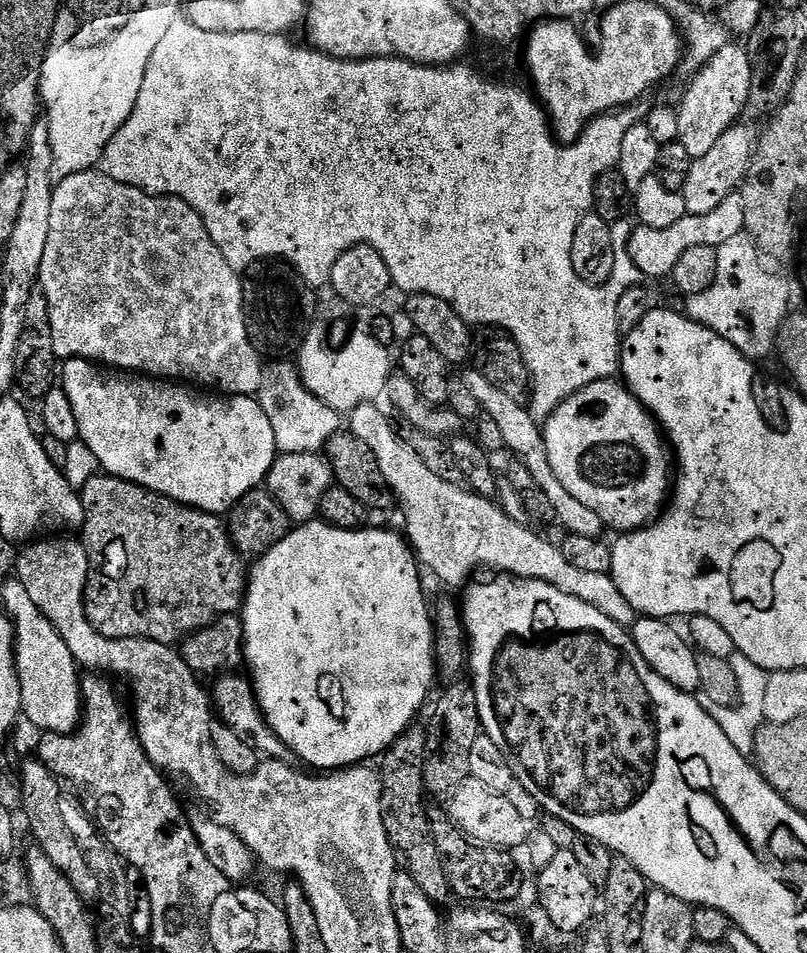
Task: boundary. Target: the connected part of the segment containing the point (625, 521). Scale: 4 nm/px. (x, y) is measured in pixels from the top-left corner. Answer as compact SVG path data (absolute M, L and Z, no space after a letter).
M612 378L599 380L573 391L567 400L555 405L556 410L542 431L548 462L560 486L594 510L605 526L617 528L617 533L623 534L634 532L657 519L665 507L666 492L664 496L663 486L656 484L657 425L639 399L623 383L616 382Z

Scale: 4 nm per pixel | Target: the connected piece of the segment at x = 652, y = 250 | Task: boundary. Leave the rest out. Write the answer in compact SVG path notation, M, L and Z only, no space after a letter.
M730 195L714 212L706 215L687 214L676 224L662 230L652 229L643 225L632 230L627 241L628 258L646 276L660 278L675 271L682 254L694 246L706 245L719 248L730 242L731 238L745 233L746 204L741 196Z

